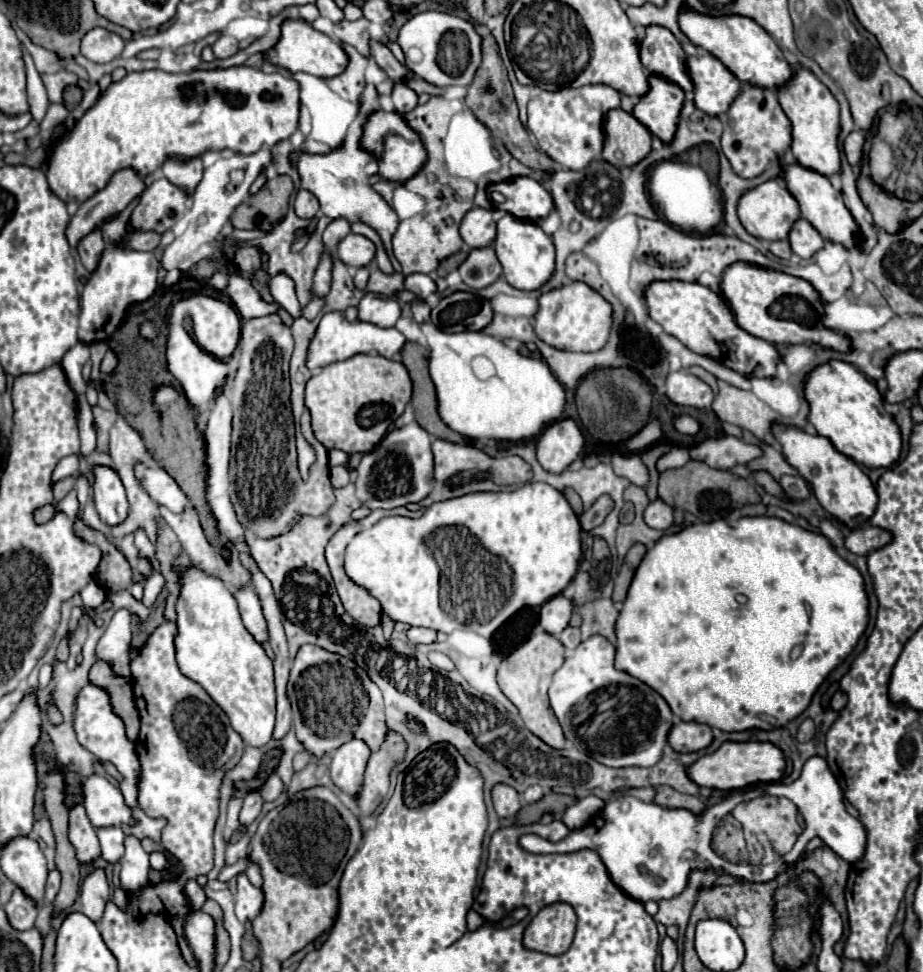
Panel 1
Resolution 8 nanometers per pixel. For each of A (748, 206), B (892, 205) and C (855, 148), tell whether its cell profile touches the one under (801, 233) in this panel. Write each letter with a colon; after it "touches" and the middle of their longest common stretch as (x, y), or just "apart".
A: touches (791, 226)
B: apart
C: apart

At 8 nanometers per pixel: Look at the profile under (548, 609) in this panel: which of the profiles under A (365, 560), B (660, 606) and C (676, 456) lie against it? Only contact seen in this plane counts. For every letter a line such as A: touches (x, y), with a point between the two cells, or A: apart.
A: touches (552, 597)
B: apart
C: apart

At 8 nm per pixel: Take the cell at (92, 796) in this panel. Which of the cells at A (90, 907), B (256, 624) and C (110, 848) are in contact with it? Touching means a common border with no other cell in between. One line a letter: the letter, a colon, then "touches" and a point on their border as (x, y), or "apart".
A: apart
B: apart
C: touches (108, 826)

